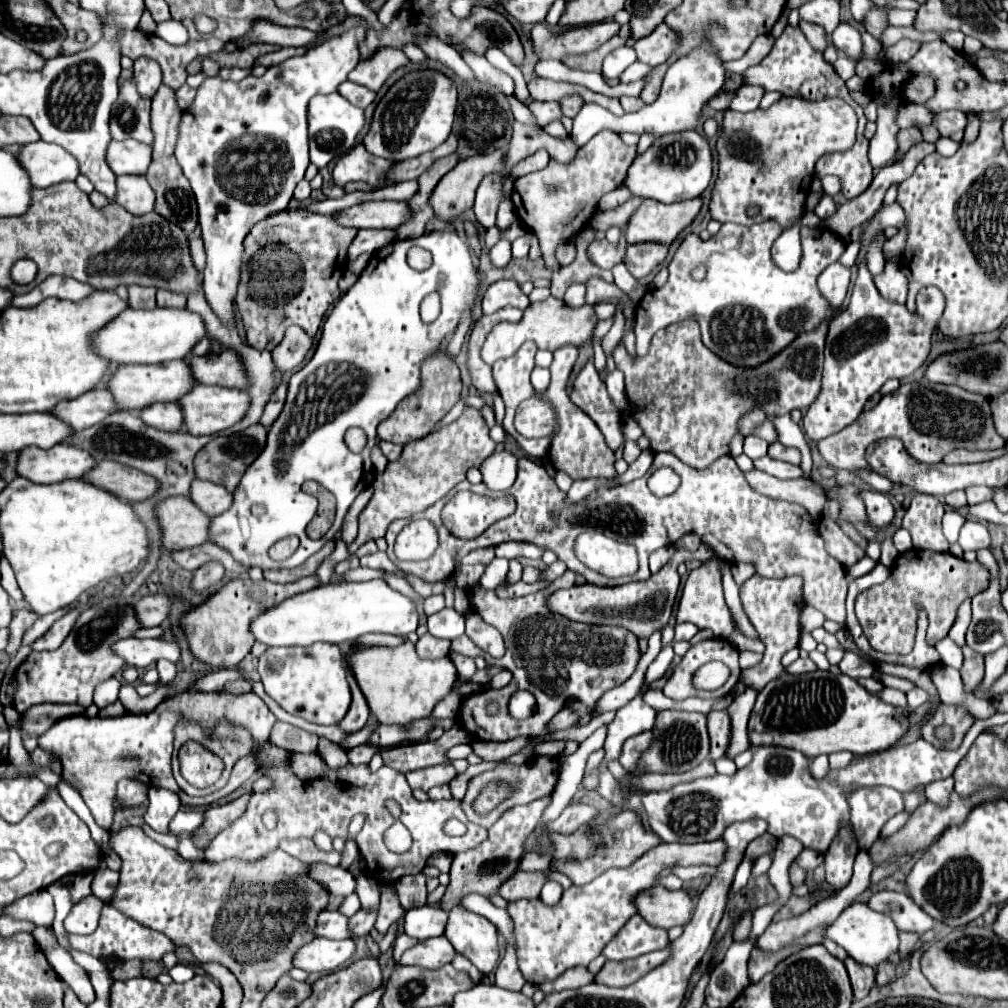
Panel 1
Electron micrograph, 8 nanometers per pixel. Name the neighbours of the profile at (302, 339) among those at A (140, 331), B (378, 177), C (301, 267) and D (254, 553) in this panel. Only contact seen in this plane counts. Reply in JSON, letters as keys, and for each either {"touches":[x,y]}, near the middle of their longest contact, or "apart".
{"A":"apart","B":"apart","C":{"touches":[286,330]},"D":{"touches":[295,369]}}

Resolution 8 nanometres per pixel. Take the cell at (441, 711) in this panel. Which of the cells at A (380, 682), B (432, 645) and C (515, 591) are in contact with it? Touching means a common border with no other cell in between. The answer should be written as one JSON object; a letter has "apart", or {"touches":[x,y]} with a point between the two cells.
{"A":{"touches":[444,696]},"B":"apart","C":"apart"}

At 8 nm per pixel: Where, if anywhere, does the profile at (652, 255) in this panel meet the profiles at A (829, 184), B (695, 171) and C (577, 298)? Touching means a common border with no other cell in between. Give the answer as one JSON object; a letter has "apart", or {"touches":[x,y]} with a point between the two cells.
{"A":"apart","B":"apart","C":"apart"}

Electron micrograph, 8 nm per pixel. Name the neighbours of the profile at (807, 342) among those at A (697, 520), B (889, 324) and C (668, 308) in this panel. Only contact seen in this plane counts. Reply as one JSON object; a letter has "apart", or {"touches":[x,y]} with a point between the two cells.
{"A":{"touches":[690,465]},"B":{"touches":[823,366]},"C":{"touches":[721,356]}}

